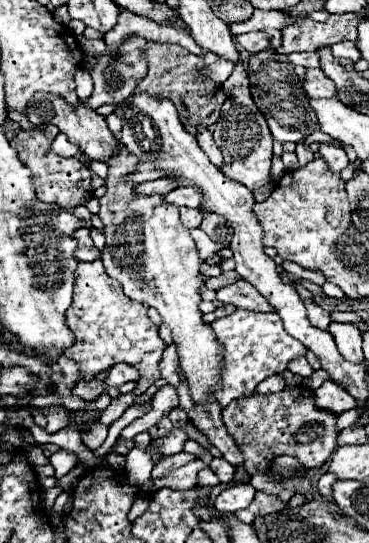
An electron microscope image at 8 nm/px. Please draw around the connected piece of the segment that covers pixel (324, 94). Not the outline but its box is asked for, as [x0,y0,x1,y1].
[303,68,335,98]

